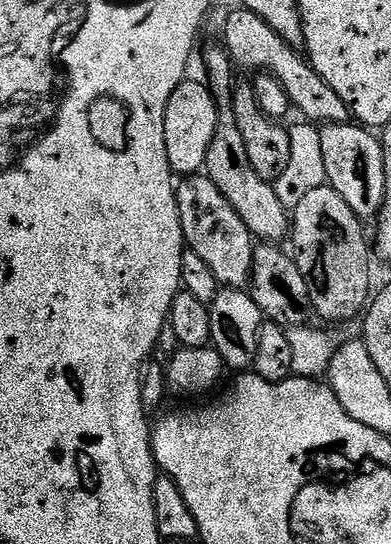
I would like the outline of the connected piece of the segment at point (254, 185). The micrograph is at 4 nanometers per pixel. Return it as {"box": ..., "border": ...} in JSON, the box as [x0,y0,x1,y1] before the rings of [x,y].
{"box":[204,47,292,242],"border":[[[225,47],[210,48],[206,52],[206,76],[208,87],[218,107],[216,118],[216,134],[212,134],[212,146],[208,146],[204,175],[209,178],[228,198],[232,210],[240,214],[244,226],[248,226],[251,236],[262,242],[282,242],[292,232],[292,216],[283,202],[276,196],[271,181],[260,178],[256,170],[252,170],[252,161],[248,159],[248,149],[244,147],[244,137],[240,134],[240,126],[236,126],[234,113],[234,90],[236,87],[236,65],[230,59]]]}

